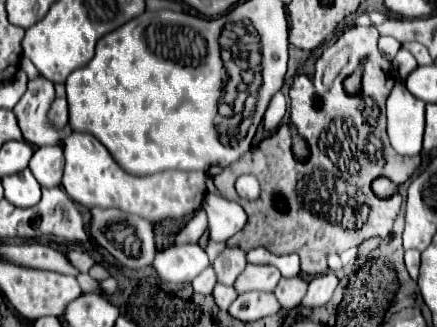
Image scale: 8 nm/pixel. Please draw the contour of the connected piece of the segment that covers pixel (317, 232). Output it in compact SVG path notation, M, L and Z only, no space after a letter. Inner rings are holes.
M351 28L349 32L345 32L331 50L337 52L341 48L349 48L349 62L329 86L323 82L323 72L329 60L325 56L321 56L317 62L315 80L305 74L295 76L289 90L290 122L297 126L299 136L303 136L309 146L307 158L303 158L301 162L295 158L289 128L281 126L255 150L249 150L245 156L241 156L241 160L233 162L221 172L207 172L209 188L213 188L213 192L233 192L233 200L243 206L251 220L257 220L257 234L273 234L273 254L295 252L299 256L313 256L301 258L301 272L305 276L319 276L329 272L329 254L341 254L343 250L361 246L361 242L371 236L389 236L403 198L399 194L393 194L391 198L381 200L373 194L371 182L379 176L387 176L391 182L401 184L409 180L421 166L421 156L397 156L397 152L393 152L393 146L389 144L385 130L385 100L391 90L391 86L387 84L391 72L385 70L385 64L389 62L377 50L377 40L379 32L375 28ZM359 64L363 64L361 92L347 94L343 88L343 80L351 76L359 68ZM325 132L331 136L335 134L335 152L321 152L319 140ZM243 174L253 174L261 184L261 196L255 202L243 200L235 190L235 180ZM277 198L285 198L285 212L277 210Z

